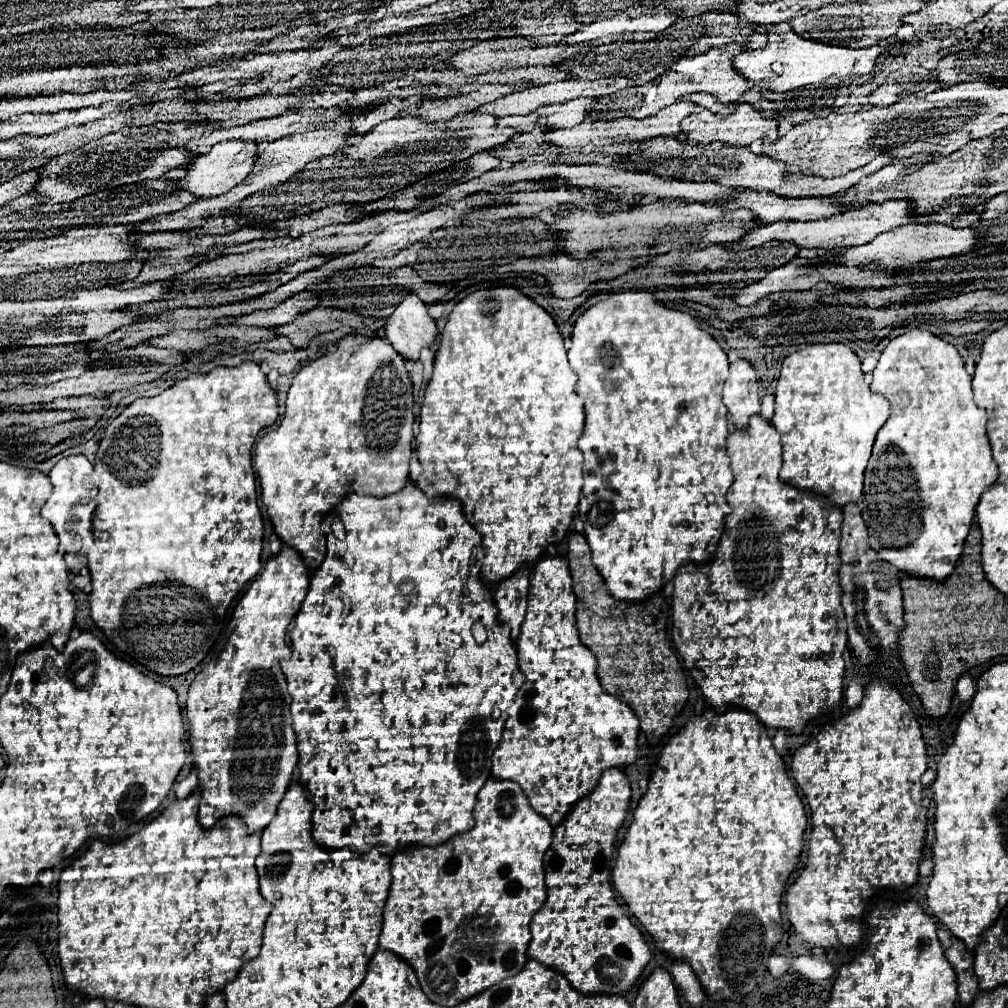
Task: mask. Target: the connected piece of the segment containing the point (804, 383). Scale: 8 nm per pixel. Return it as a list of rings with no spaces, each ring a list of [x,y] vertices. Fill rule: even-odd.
[[[818,343],[808,345],[798,353],[784,359],[778,387],[776,387],[776,411],[772,425],[782,435],[784,465],[780,469],[780,481],[802,491],[812,491],[826,497],[832,505],[858,503],[864,485],[864,471],[872,453],[872,445],[878,429],[886,423],[888,399],[870,391],[860,371],[858,355],[844,343]]]

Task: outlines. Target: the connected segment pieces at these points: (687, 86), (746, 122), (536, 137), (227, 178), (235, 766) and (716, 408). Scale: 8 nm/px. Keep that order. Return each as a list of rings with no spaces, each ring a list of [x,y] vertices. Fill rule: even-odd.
[[[738,43],[714,47],[702,55],[690,57],[690,61],[694,61],[694,69],[682,69],[682,65],[678,65],[678,69],[674,69],[674,73],[666,73],[666,107],[690,93],[710,93],[724,105],[736,103],[740,99],[740,95],[752,87],[752,83],[746,81],[742,75],[738,75],[732,67],[732,59],[740,51],[744,51],[744,47]]]
[[[740,103],[736,107],[736,111],[728,117],[718,117],[710,111],[702,111],[696,115],[688,115],[686,119],[682,119],[682,133],[696,141],[696,143],[712,143],[712,141],[720,141],[720,143],[728,143],[728,145],[740,145],[740,147],[748,147],[752,141],[756,139],[770,139],[776,141],[778,139],[778,121],[776,119],[764,119],[752,105],[748,103]]]
[[[536,127],[532,133],[524,133],[518,137],[512,137],[510,141],[502,143],[500,147],[496,147],[492,151],[494,157],[498,157],[500,161],[508,161],[508,163],[520,163],[530,155],[540,155],[540,153],[548,153],[546,149],[540,149],[542,143],[542,135],[544,131],[540,127]]]
[[[224,141],[212,147],[210,153],[194,157],[186,165],[186,177],[174,183],[174,189],[184,189],[190,191],[196,199],[204,197],[218,197],[228,193],[232,187],[240,185],[254,167],[254,161],[258,159],[258,145],[252,141]]]
[[[284,545],[282,553],[268,559],[262,573],[250,583],[246,593],[240,597],[232,621],[228,625],[232,633],[220,659],[210,661],[190,685],[186,699],[186,739],[192,749],[192,765],[198,771],[200,779],[198,821],[202,829],[214,827],[214,823],[220,817],[238,815],[244,819],[248,833],[264,831],[274,819],[276,809],[290,787],[294,769],[298,765],[298,749],[290,715],[292,697],[286,689],[284,673],[280,671],[280,659],[286,659],[292,653],[286,645],[286,629],[308,593],[308,581],[310,571],[302,563],[302,557],[294,549]]]
[[[630,291],[616,293],[608,301],[600,301],[590,307],[584,315],[578,317],[572,333],[572,343],[568,349],[568,361],[572,371],[578,375],[576,393],[584,399],[586,409],[586,425],[584,433],[578,439],[578,449],[584,455],[584,487],[580,495],[580,519],[584,523],[584,537],[592,549],[592,563],[600,569],[602,579],[606,581],[608,593],[618,601],[640,603],[650,595],[658,593],[678,571],[678,567],[686,563],[702,565],[712,561],[720,535],[726,525],[726,517],[730,515],[730,505],[726,501],[726,491],[732,485],[732,469],[730,459],[726,455],[726,437],[728,437],[728,411],[722,403],[722,385],[728,377],[728,357],[722,347],[700,329],[700,323],[688,313],[666,309],[662,303],[654,299],[648,291]]]

